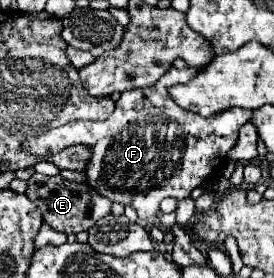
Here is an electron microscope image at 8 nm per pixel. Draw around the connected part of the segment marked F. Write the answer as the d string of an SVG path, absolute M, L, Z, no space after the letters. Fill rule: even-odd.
M192 67L170 69L152 87L124 91L120 95L120 99L116 101L116 109L114 109L112 117L108 117L106 121L70 121L62 127L50 129L44 135L24 139L22 149L28 153L36 153L36 155L50 155L50 153L58 153L58 151L66 149L68 145L78 145L78 143L88 145L92 149L92 157L88 159L88 165L86 165L88 187L96 189L96 193L100 193L102 197L108 197L114 203L134 207L138 217L142 221L148 221L160 211L162 199L166 199L166 197L174 197L178 201L186 199L186 197L190 197L190 193L196 187L200 187L208 179L212 179L218 173L218 167L222 167L222 163L226 161L228 151L236 145L238 129L244 123L248 123L252 117L252 111L236 109L236 107L226 109L224 113L218 113L216 117L200 117L192 111L178 107L174 103L174 99L170 97L168 89L172 85L188 83L192 77L196 77L196 71L198 69L192 69Z

